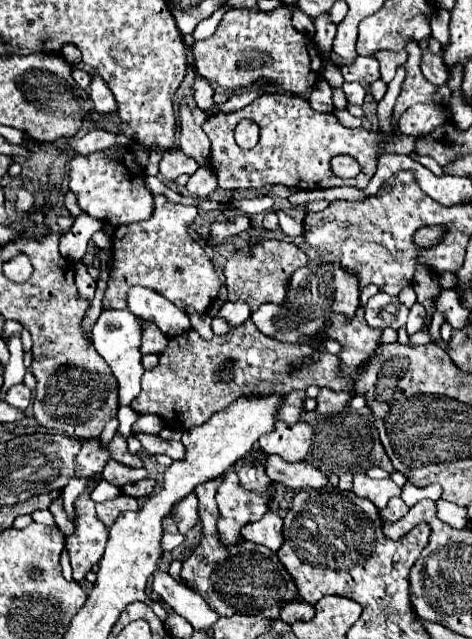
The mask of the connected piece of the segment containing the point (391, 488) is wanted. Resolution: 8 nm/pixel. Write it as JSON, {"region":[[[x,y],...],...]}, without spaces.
{"region":[[[358,471],[354,475],[352,491],[360,497],[370,499],[378,509],[384,509],[390,497],[400,495],[400,487],[392,479],[372,479],[366,475],[366,471]]]}

